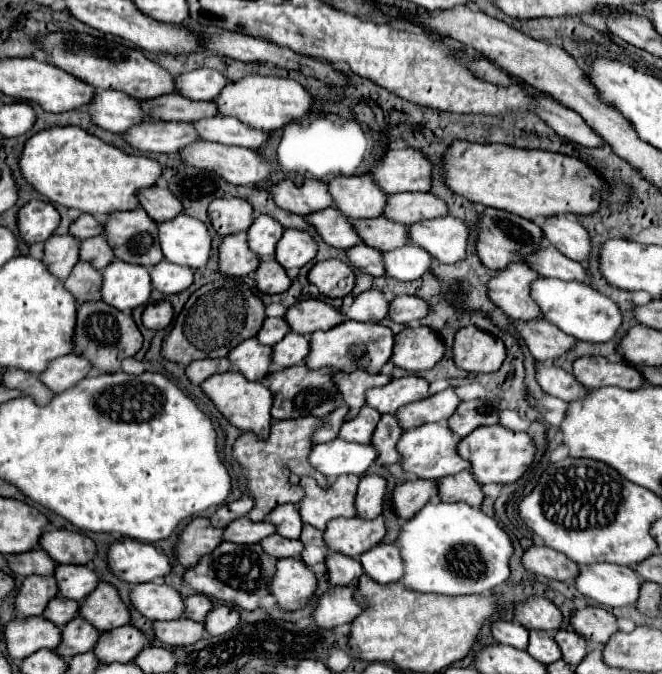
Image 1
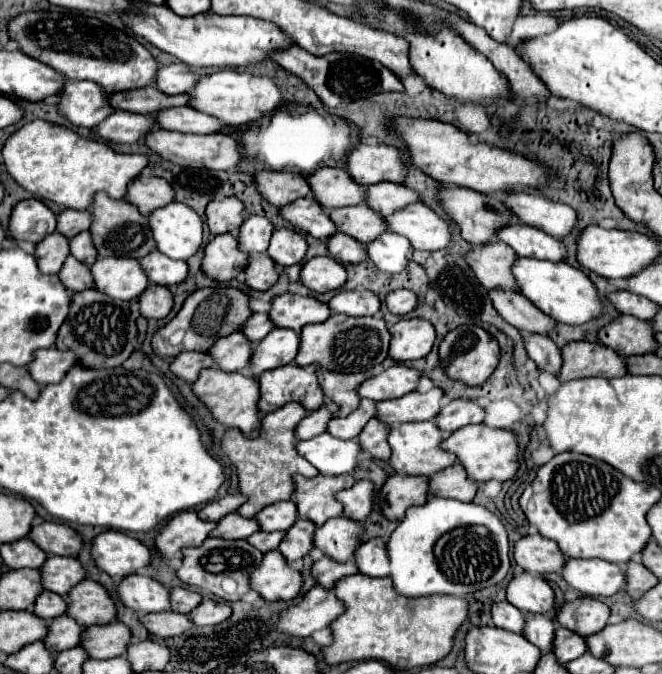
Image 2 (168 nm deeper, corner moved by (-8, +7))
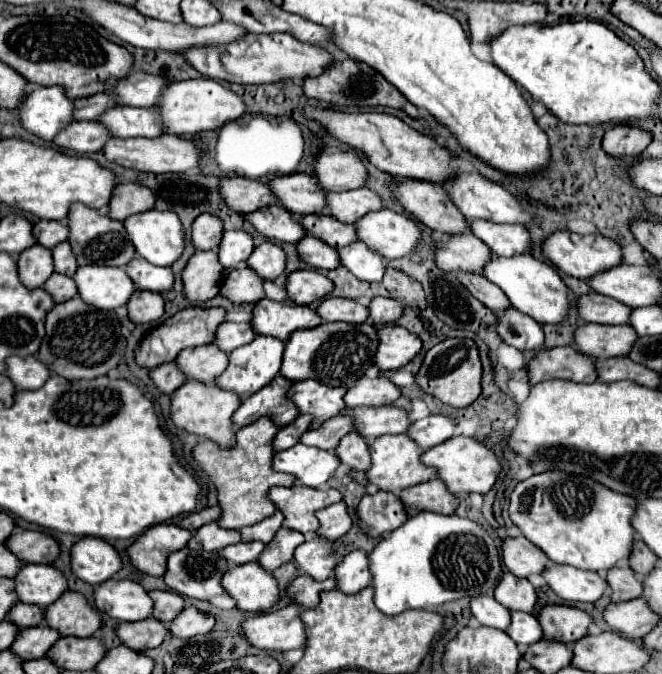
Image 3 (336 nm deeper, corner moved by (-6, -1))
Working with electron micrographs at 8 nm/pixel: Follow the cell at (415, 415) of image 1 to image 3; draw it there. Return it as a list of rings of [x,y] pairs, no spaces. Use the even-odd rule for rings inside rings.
[[[397,406],[383,408],[347,408],[343,414],[351,414],[355,418],[355,432],[365,436],[367,440],[375,440],[383,434],[401,434],[411,426],[407,410]]]

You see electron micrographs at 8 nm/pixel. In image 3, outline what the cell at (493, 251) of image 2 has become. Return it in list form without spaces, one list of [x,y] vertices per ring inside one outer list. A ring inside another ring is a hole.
[[[471,232],[461,236],[449,236],[439,240],[439,250],[435,254],[435,262],[439,262],[441,270],[447,272],[469,272],[483,274],[485,264],[493,260],[491,250]]]

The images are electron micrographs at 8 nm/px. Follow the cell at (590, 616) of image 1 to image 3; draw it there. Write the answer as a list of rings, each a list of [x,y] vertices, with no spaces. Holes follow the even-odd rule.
[[[545,606],[539,612],[539,624],[543,628],[543,638],[575,644],[579,638],[589,636],[593,616],[573,606]]]

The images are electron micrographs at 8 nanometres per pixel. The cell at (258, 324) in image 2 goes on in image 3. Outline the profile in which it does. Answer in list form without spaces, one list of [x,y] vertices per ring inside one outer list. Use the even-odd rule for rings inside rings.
[[[225,322],[225,326],[217,330],[215,346],[219,346],[225,352],[231,352],[231,350],[235,350],[239,346],[245,346],[245,344],[253,342],[255,336],[257,334],[255,334],[255,330],[253,330],[253,326],[249,322],[241,322],[241,324]]]

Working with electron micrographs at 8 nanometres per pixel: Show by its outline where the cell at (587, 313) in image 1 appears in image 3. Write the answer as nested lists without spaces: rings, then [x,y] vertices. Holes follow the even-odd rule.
[[[521,254],[515,258],[493,258],[491,264],[485,266],[485,278],[497,284],[507,294],[515,310],[531,316],[539,324],[561,324],[569,316],[571,300],[567,284],[551,264],[537,260],[531,254]]]

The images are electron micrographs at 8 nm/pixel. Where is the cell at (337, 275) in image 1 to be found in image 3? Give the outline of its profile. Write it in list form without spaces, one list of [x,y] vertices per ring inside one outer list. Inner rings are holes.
[[[297,270],[287,278],[287,294],[293,302],[309,306],[315,300],[327,298],[333,290],[333,282],[317,270]]]

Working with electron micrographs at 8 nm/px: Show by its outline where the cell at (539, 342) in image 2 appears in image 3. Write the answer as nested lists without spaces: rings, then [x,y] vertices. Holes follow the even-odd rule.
[[[513,308],[503,314],[497,314],[497,318],[499,318],[497,330],[503,342],[507,342],[509,346],[515,346],[521,352],[543,350],[543,340],[545,340],[543,330],[533,318],[527,318],[525,314]]]

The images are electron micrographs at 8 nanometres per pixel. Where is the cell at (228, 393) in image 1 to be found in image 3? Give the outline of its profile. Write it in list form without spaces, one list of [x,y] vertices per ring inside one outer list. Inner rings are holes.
[[[187,380],[179,390],[173,392],[171,420],[175,422],[177,428],[183,428],[197,436],[205,436],[223,448],[231,448],[235,446],[235,424],[231,418],[239,406],[241,406],[239,394],[231,390],[223,390],[217,384],[203,384],[197,380]]]

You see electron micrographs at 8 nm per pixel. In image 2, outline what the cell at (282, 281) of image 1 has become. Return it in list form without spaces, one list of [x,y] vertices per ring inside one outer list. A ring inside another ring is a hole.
[[[261,254],[257,258],[253,256],[247,262],[247,270],[243,274],[245,274],[245,284],[251,290],[269,290],[279,278],[273,260],[269,256],[265,256],[265,254]]]

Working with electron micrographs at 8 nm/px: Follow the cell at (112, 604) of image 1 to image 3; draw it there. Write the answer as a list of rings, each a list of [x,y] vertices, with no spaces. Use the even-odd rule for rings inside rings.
[[[67,590],[57,602],[45,608],[45,620],[61,636],[93,636],[101,628],[101,614],[79,592]]]

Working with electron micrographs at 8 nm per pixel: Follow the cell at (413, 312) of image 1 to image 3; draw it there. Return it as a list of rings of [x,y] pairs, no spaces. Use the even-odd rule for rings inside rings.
[[[375,298],[369,304],[369,320],[377,326],[395,324],[403,316],[403,302],[397,298]]]

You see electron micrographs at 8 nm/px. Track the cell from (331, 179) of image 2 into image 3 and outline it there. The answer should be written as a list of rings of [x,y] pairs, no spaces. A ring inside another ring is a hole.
[[[289,174],[269,182],[281,204],[299,216],[321,214],[327,208],[327,192],[313,174]]]

